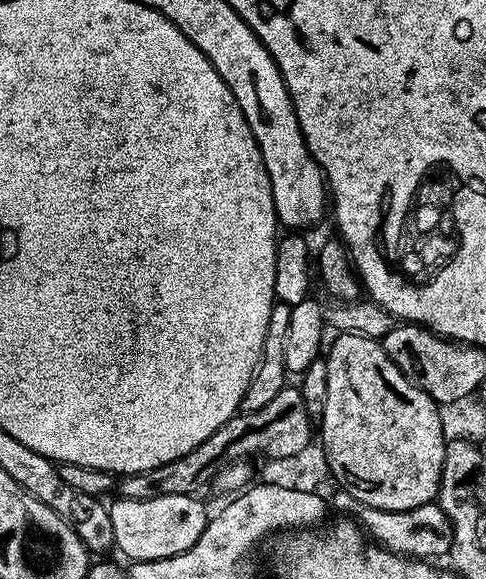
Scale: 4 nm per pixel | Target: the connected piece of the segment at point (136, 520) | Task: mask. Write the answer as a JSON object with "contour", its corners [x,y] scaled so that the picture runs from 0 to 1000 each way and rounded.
{"contour":[[[399,855],[313,858],[305,865],[237,862],[237,869],[224,870],[235,945],[251,950],[267,969],[329,969],[337,962],[362,962],[362,955],[395,948],[424,912],[428,881]]]}

